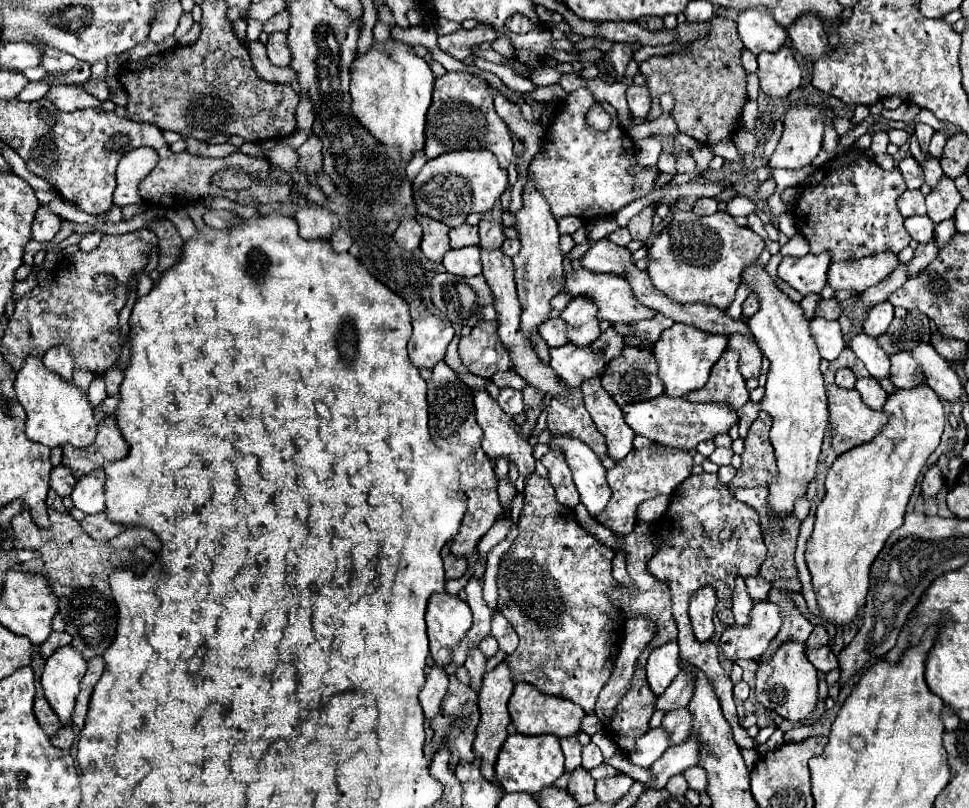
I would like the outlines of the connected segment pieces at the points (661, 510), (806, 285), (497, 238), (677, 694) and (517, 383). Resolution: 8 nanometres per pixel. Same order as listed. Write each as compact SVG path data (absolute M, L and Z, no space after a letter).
M663 494L663 496L651 498L643 504L639 504L639 520L645 520L645 522L659 520L665 514L665 510L669 508L669 500L671 500L671 496Z
M829 252L823 254L807 254L803 258L783 258L779 264L779 278L785 280L791 288L801 292L803 296L811 292L821 292L827 284L827 270L831 266Z
M481 220L479 222L479 236L481 236L481 248L499 248L505 242L505 224L493 222L493 220Z
M681 670L667 688L667 692L657 696L655 710L673 712L677 708L685 708L691 700L691 694L693 694L693 674Z
M509 370L509 372L497 372L491 380L493 380L499 388L511 386L511 388L515 388L515 390L523 390L523 386L525 386L525 380L523 380L517 372L513 372L513 370Z

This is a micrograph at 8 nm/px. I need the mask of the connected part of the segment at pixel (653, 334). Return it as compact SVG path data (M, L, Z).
M657 314L657 316L651 318L651 320L641 320L639 324L631 324L631 330L635 332L637 338L655 344L657 338L659 338L659 334L661 334L665 328L669 328L671 324L673 324L673 322L671 322L669 318L665 318L663 314Z

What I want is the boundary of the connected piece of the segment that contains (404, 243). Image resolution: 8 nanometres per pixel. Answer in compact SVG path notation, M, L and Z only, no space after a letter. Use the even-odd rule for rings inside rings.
M403 218L393 236L403 250L413 250L421 244L421 234L423 234L423 226L419 224L417 218Z

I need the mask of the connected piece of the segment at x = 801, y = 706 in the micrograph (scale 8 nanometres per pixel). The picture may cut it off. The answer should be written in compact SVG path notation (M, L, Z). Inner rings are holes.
M783 642L769 660L759 662L755 676L755 698L765 708L791 722L801 722L809 716L817 704L817 670L805 658L805 644Z

